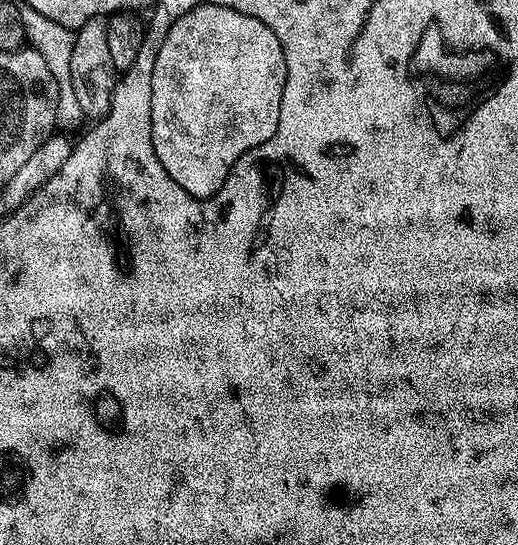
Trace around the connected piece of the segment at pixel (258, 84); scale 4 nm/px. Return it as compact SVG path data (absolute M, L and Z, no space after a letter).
M198 6L194 10L190 10L186 14L182 14L182 18L178 18L178 22L174 22L174 26L170 26L170 34L166 34L166 42L162 42L162 46L158 50L158 59L154 61L154 74L150 82L150 118L152 119L152 141L154 142L154 154L158 154L158 162L162 162L162 170L166 170L166 174L170 174L170 178L174 178L174 182L178 182L178 186L182 186L182 190L186 190L186 194L207 198L215 194L220 185L226 182L226 178L230 174L230 170L238 162L238 158L242 158L250 150L260 148L265 142L264 128L272 128L272 108L282 110L282 92L276 92L276 68L272 68L272 52L268 52L268 40L264 40L264 32L260 32L260 28L265 28L266 22L258 22L258 18L250 18L250 14L238 14L238 10L230 10L230 6Z

